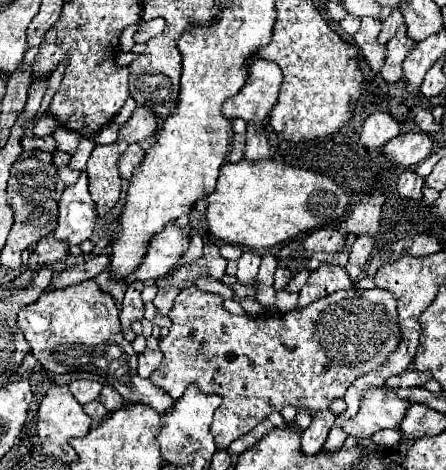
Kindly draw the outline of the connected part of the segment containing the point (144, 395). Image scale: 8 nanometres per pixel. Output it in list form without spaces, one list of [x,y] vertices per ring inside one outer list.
[[[93,279],[43,293],[35,303],[19,311],[17,323],[31,345],[31,353],[47,371],[93,373],[103,377],[129,403],[145,403],[157,413],[165,413],[173,407],[175,401],[165,395],[165,391],[155,387],[149,379],[141,379],[137,375],[137,353],[121,333],[117,305],[113,297],[101,291]]]

